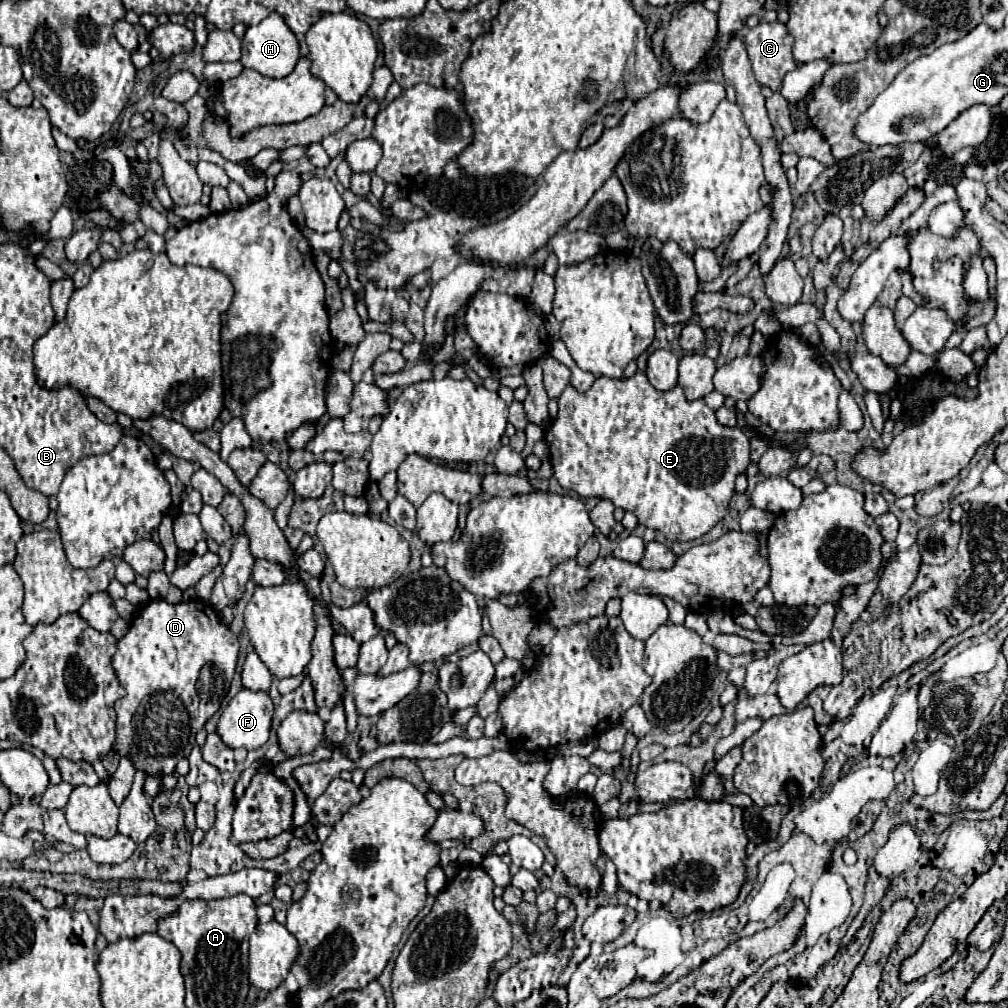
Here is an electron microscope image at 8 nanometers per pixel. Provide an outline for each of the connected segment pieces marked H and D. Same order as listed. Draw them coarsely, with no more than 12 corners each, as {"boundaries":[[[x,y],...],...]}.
{"boundaries":[[[277,12],[247,28],[239,60],[285,78],[299,42]],[[147,602],[111,658],[113,750],[173,774],[219,710],[237,636]]]}

